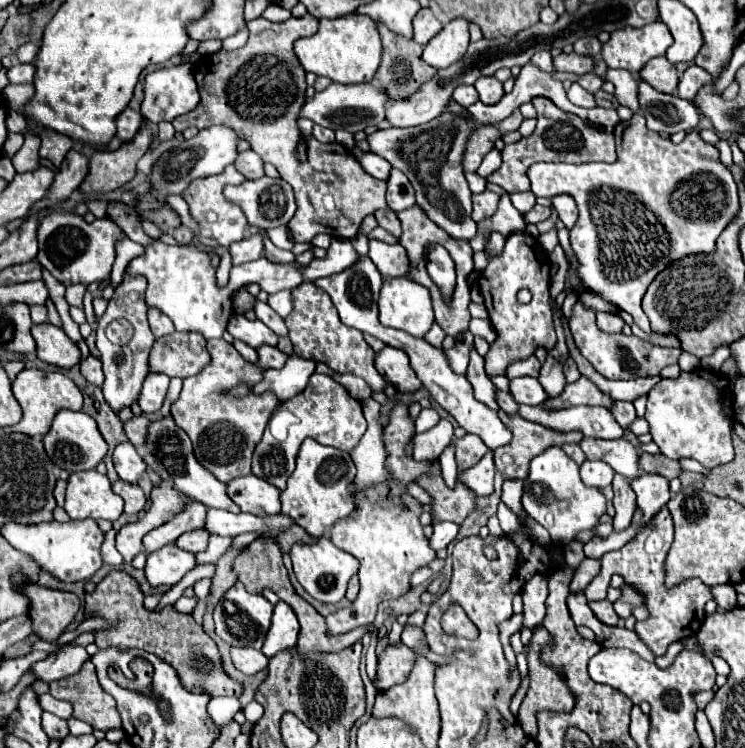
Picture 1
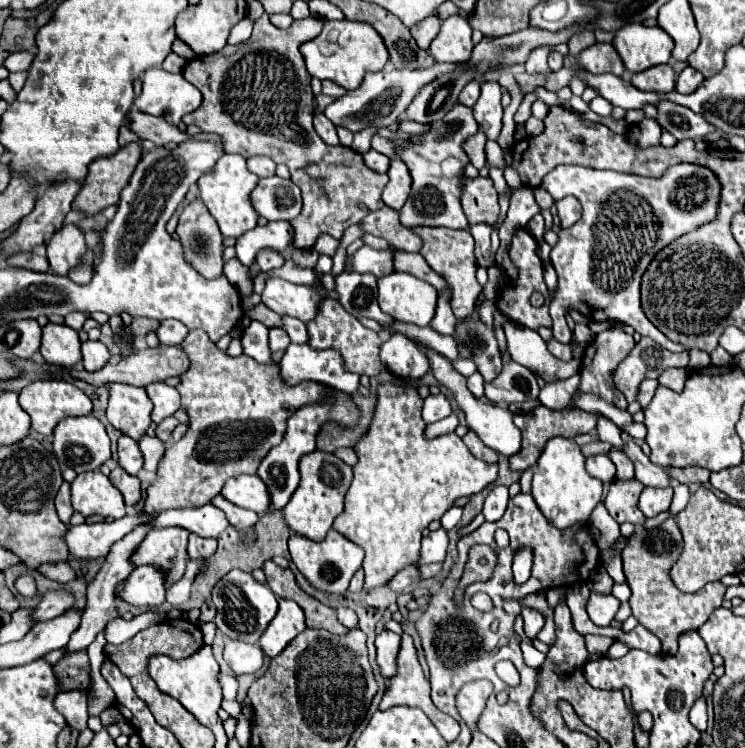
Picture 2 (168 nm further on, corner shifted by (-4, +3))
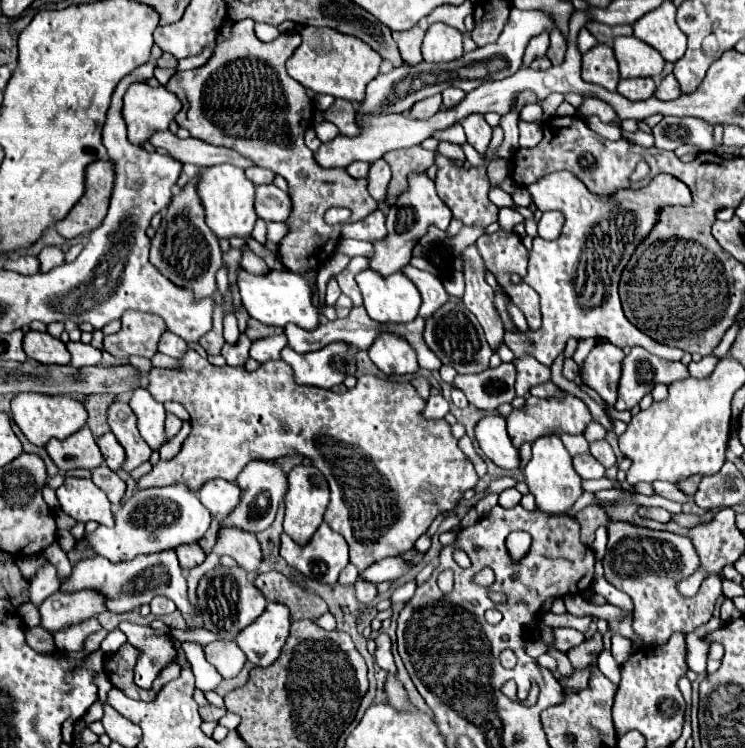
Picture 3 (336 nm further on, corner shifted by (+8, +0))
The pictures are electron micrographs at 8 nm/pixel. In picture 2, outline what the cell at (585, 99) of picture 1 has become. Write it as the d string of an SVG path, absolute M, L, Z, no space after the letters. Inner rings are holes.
M604 97L592 99L592 101L588 103L588 107L590 107L594 113L598 113L598 115L610 115L610 111L612 111L612 103L608 103Z

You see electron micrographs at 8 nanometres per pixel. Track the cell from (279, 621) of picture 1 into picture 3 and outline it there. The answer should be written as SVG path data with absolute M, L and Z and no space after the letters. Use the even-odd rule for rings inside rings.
M270 602L264 614L236 636L236 644L252 664L270 666L280 656L288 638L288 628L290 610L284 604Z

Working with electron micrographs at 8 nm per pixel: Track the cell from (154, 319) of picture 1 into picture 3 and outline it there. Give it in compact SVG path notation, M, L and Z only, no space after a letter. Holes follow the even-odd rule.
M164 332L162 338L160 338L160 346L158 346L158 350L160 350L162 354L172 356L172 358L180 358L180 356L186 354L188 344L186 344L182 338L176 338L176 334L172 334L172 332Z

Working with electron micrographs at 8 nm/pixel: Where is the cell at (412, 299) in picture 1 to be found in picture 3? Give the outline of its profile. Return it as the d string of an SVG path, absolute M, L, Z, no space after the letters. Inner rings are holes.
M362 270L356 276L362 290L364 308L376 322L410 322L420 310L420 292L402 272L380 276L374 270Z

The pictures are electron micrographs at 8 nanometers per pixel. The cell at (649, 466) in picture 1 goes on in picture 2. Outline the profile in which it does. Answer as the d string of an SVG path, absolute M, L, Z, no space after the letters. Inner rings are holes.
M666 467L666 473L676 481L676 483L700 483L704 485L710 477L708 469L702 467Z

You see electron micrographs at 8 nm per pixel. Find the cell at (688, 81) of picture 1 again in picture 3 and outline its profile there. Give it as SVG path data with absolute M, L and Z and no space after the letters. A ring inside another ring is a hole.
M668 74L668 76L660 82L660 86L656 88L654 96L656 96L658 100L664 100L664 102L668 102L668 100L676 100L676 98L680 96L680 86L676 86L676 78L674 78L674 74Z

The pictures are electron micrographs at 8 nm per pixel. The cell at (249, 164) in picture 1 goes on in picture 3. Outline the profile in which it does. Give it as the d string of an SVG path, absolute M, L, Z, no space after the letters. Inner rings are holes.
M252 166L252 168L246 170L246 176L248 176L256 186L260 186L260 184L272 184L276 174L274 174L272 170L266 170L266 168L260 168L260 166Z

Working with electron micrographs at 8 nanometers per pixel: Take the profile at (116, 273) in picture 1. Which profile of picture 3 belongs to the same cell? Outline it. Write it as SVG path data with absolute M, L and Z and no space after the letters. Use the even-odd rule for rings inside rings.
M157 352L151 359L152 365L154 367L159 368L179 368L180 362L177 359L173 359L165 354L162 354L160 352Z

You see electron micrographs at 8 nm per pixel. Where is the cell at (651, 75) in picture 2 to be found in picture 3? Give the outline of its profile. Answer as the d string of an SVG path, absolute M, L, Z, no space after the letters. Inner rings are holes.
M632 78L632 80L618 82L618 94L622 94L628 100L634 100L634 102L650 98L654 94L654 90L656 90L656 84L652 78L650 80L648 78L636 78L636 80Z

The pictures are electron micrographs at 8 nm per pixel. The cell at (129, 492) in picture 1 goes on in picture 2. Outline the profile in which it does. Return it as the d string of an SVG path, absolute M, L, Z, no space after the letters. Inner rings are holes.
M116 467L112 473L110 473L110 481L120 489L120 493L124 495L124 501L128 507L136 505L142 497L142 491L140 491L140 481L138 477L132 477L128 475L122 467Z

